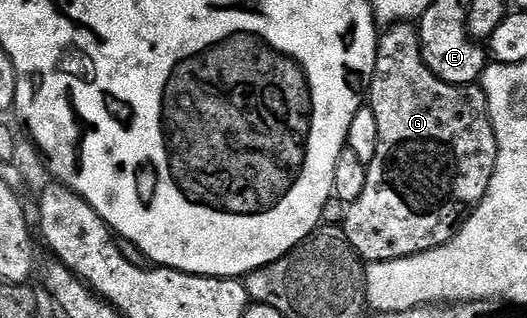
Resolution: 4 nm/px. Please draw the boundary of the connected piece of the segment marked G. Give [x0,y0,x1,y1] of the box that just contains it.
[343,22,497,263]

